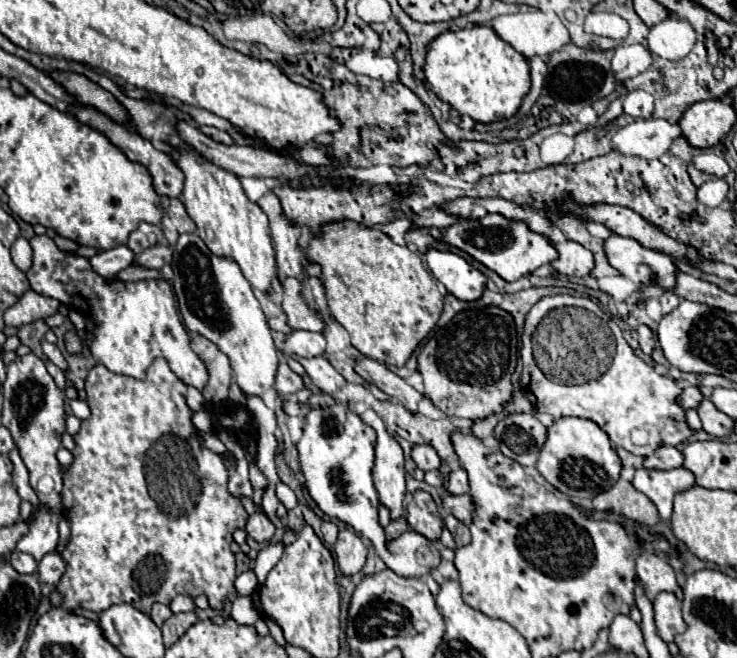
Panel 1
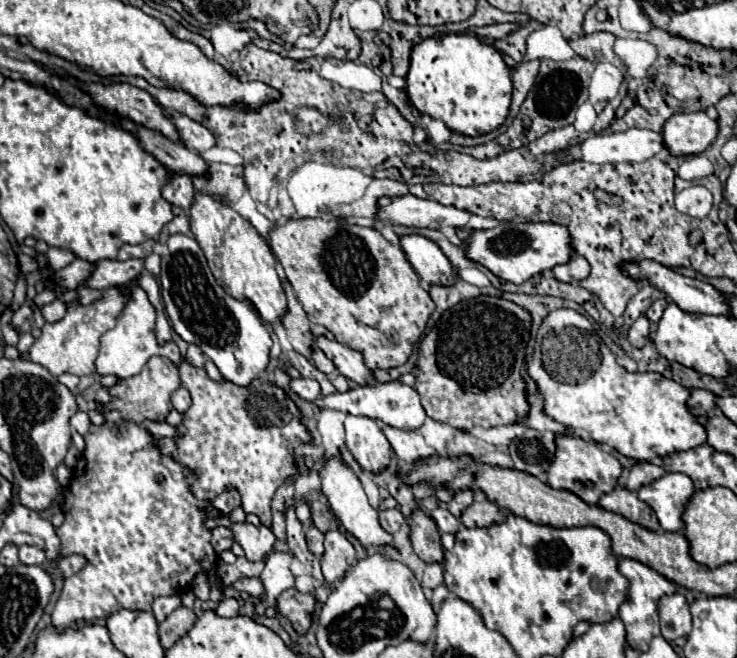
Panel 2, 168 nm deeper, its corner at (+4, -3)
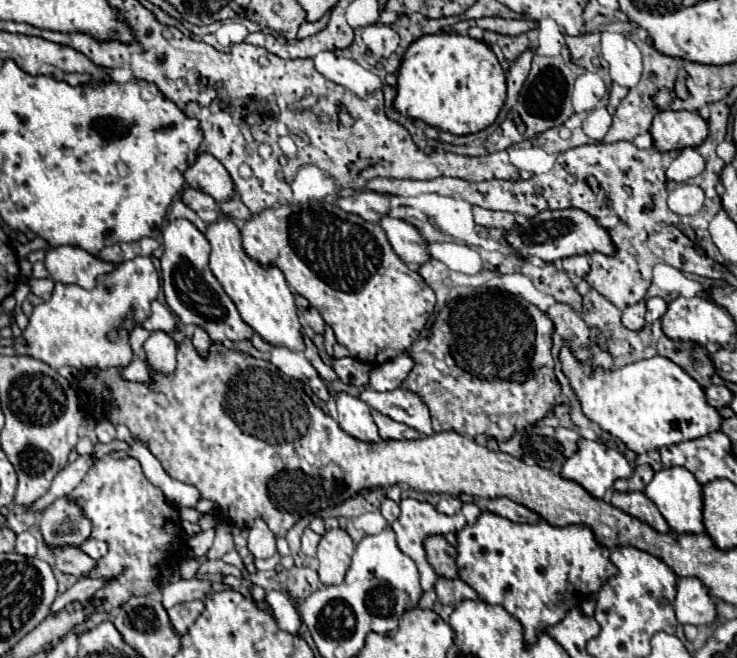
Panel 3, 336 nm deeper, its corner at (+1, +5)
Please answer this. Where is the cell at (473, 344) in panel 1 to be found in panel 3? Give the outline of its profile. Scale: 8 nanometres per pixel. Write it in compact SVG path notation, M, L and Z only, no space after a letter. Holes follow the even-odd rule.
M477 288L473 294L461 294L449 300L437 314L427 348L419 354L411 354L415 366L401 382L401 388L423 398L431 412L435 432L457 430L469 438L483 434L497 442L505 442L517 430L537 424L557 406L555 400L561 394L561 386L553 372L553 330L555 326L545 312L499 288Z

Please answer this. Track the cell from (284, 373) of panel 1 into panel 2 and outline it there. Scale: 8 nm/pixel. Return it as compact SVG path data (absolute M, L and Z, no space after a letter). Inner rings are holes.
M296 378L290 380L290 390L294 394L298 394L304 400L316 400L320 396L320 386L316 380L308 380L308 378Z

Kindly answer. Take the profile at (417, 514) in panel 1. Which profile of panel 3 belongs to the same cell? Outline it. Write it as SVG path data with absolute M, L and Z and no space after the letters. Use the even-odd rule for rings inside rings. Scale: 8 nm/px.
M429 536L425 540L425 550L429 564L435 568L435 572L443 578L457 578L457 550L443 538L443 536Z

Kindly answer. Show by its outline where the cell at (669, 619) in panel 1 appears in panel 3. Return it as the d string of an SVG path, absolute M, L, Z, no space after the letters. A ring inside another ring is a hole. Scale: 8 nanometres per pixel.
M681 578L675 596L675 614L681 624L711 626L717 618L717 606L713 596L699 578Z

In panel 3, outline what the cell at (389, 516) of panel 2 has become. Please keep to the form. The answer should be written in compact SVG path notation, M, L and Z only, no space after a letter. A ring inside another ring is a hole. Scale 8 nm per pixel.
M385 498L385 502L381 504L381 514L383 514L383 518L385 518L389 524L395 522L395 518L399 516L399 504L393 502L393 500L389 500L389 498Z

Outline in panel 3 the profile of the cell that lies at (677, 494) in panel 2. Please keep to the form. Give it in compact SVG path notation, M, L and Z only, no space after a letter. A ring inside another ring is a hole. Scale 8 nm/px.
M683 468L659 470L653 476L653 480L647 484L645 494L647 494L647 498L651 498L651 502L655 502L655 506L659 508L659 512L663 514L663 518L667 520L671 530L675 530L679 534L683 534L683 532L685 534L703 534L705 532L701 484L695 480L695 476L689 470L683 470Z

